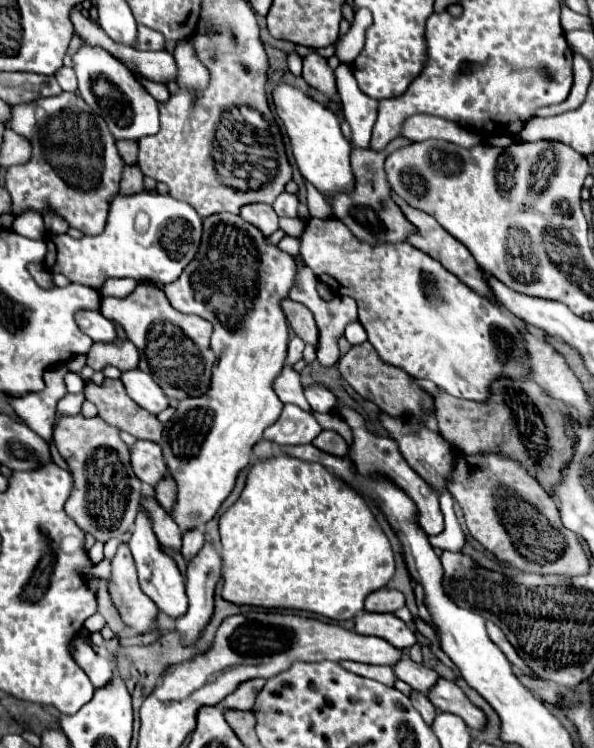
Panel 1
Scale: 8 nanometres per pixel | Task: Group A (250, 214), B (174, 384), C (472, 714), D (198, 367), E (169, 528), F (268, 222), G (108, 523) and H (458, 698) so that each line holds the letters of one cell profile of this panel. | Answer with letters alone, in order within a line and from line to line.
A F
B D
C H
E
G

